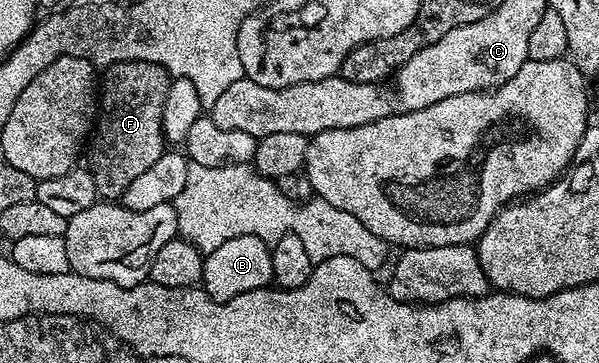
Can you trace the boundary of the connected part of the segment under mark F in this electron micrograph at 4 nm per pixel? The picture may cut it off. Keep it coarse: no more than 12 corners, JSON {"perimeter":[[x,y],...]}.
{"perimeter":[[119,62],[98,82],[86,168],[101,199],[166,153],[166,68]]}

